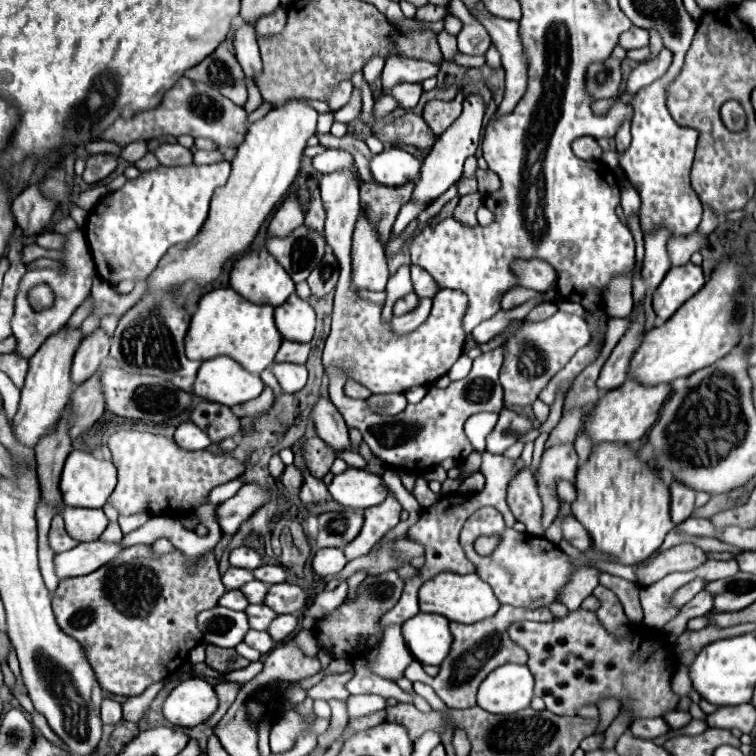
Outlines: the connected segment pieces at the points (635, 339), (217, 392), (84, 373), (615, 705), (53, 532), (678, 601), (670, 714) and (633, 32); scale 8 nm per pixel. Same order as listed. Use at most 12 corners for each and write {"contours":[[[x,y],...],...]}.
{"contours":[[[644,313],[632,323],[604,363],[596,381],[608,393],[626,381],[640,345]],[[234,359],[202,363],[194,393],[232,407],[256,399],[260,375]],[[102,329],[84,337],[72,359],[72,383],[88,381],[110,351]],[[606,697],[598,701],[600,727],[608,729],[620,713],[620,699]],[[54,515],[48,541],[54,553],[78,545],[68,535],[62,515]],[[690,581],[670,597],[670,605],[684,607],[706,581]],[[666,711],[662,717],[672,729],[682,727],[692,719],[688,711]],[[632,27],[622,33],[618,45],[628,49],[648,45],[646,29]]]}

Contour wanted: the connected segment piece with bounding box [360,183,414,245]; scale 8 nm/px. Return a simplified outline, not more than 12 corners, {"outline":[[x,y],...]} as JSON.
{"outline":[[362,183],[360,199],[380,243],[414,183],[386,187]]}

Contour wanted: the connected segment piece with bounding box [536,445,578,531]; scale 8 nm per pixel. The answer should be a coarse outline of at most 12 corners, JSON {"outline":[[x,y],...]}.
{"outline":[[572,445],[544,451],[536,471],[544,505],[542,529],[560,511],[556,481],[574,481],[578,457]]}

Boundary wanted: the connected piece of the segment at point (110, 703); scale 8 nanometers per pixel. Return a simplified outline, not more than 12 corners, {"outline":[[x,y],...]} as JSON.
{"outline":[[110,697],[102,699],[102,721],[122,721],[122,705]]}

